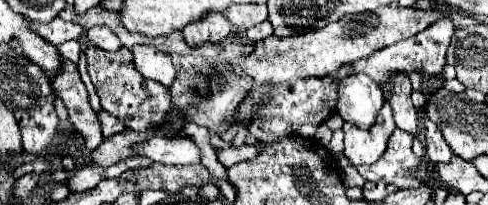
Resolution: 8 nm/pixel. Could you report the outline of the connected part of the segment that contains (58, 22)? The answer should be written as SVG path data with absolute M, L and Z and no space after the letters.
M25 17L25 21L29 21L29 25L33 25L33 29L37 29L37 33L41 33L41 37L45 37L47 41L53 41L53 45L57 45L57 47L65 41L79 39L79 35L83 33L83 27L79 27L75 23L67 23L59 17L55 17L49 23L37 23L29 17Z

